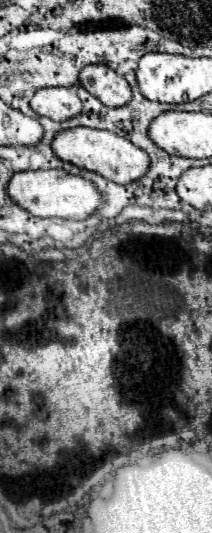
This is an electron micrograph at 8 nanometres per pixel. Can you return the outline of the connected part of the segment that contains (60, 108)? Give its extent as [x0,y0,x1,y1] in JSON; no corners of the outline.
[30,86,82,122]

